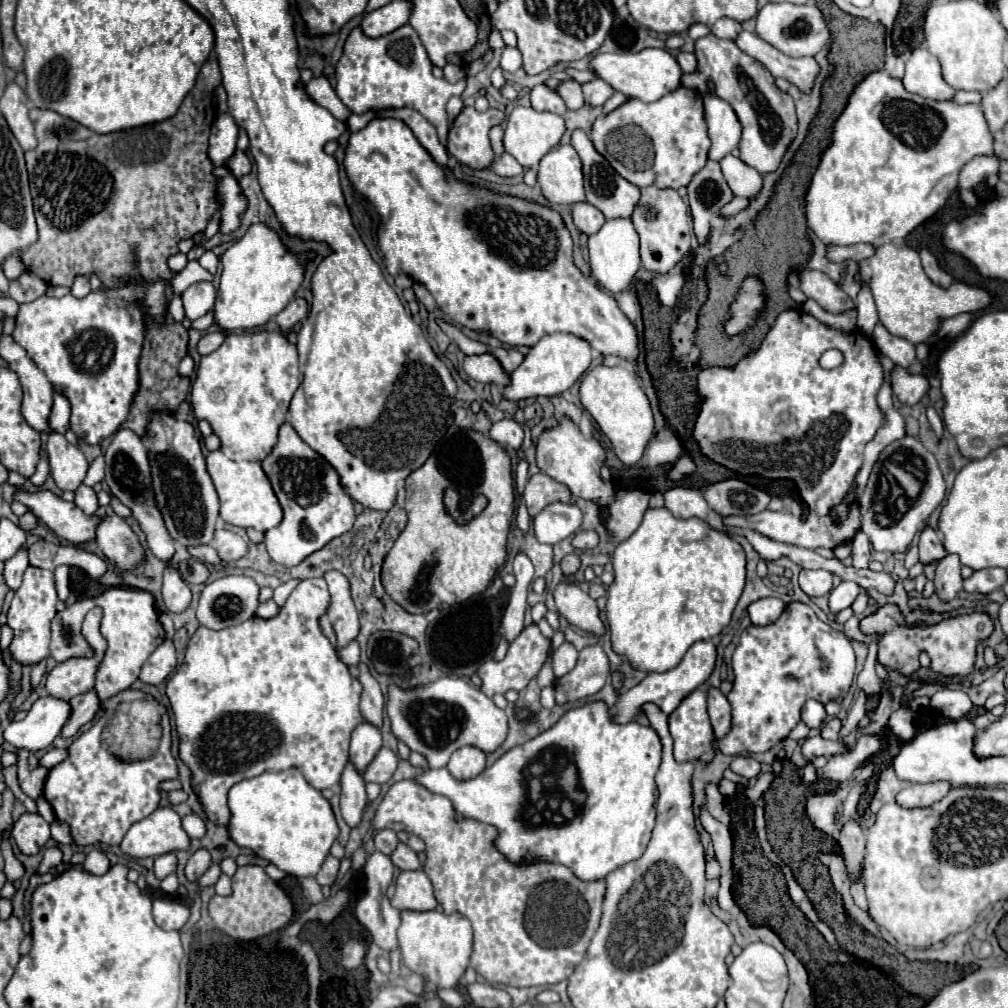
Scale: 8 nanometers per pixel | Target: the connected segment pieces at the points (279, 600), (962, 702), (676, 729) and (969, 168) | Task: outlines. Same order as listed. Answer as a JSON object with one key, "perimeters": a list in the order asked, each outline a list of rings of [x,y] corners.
{"perimeters":[[[[288,580],[288,582],[280,584],[280,586],[274,590],[274,596],[272,596],[272,600],[274,600],[278,606],[284,606],[286,598],[290,596],[290,592],[296,588],[296,584],[298,584],[298,582],[300,582],[300,580]]],[[[938,690],[930,698],[930,706],[934,710],[940,710],[950,720],[960,720],[972,710],[972,702],[962,690]]],[[[696,688],[668,718],[676,762],[712,762],[714,734],[706,712],[706,692]]],[[[976,156],[960,170],[958,196],[960,196],[962,206],[978,208],[978,196],[976,196],[974,188],[992,174],[998,174],[998,158],[996,156]]]]}

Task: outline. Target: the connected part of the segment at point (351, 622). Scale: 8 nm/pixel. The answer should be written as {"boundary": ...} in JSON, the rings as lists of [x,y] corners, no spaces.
{"boundary":[[[332,570],[324,574],[324,580],[328,582],[332,602],[324,618],[320,618],[322,632],[340,650],[358,636],[358,612],[352,602],[350,586],[344,574]]]}

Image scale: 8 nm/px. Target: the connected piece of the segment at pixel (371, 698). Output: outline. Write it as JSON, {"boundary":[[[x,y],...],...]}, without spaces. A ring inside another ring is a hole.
{"boundary":[[[360,664],[360,682],[364,686],[362,700],[360,700],[360,712],[366,722],[374,724],[376,728],[382,728],[384,722],[384,694],[380,690],[380,684],[376,678],[368,672],[364,664]]]}

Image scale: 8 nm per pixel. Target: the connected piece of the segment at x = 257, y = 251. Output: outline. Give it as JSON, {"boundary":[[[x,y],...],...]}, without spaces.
{"boundary":[[[254,224],[236,240],[220,258],[222,276],[214,304],[214,320],[224,330],[248,330],[266,324],[294,298],[300,288],[306,264],[316,258],[316,252],[290,252],[280,236],[266,224]]]}

